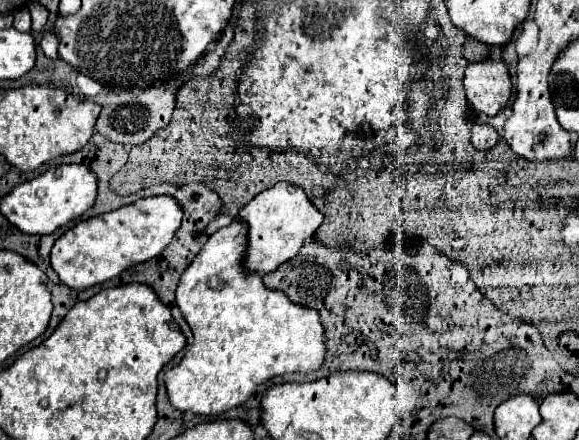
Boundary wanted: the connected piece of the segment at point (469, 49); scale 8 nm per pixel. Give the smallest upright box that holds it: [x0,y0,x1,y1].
[463,36,489,62]

